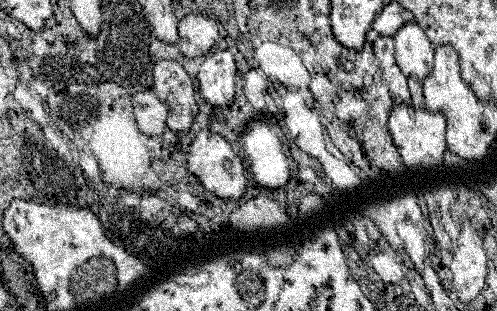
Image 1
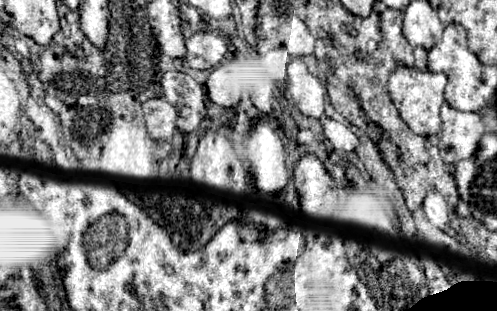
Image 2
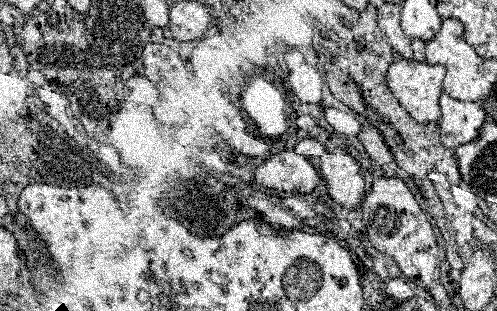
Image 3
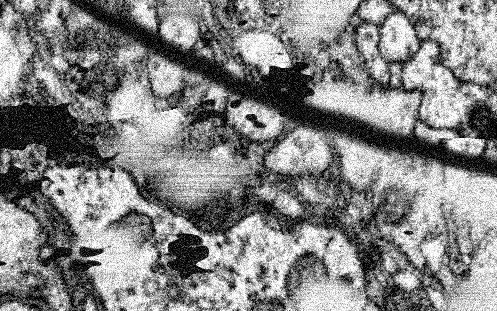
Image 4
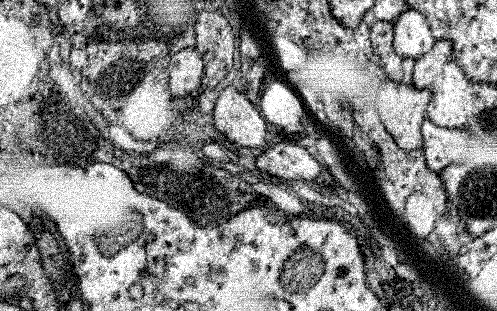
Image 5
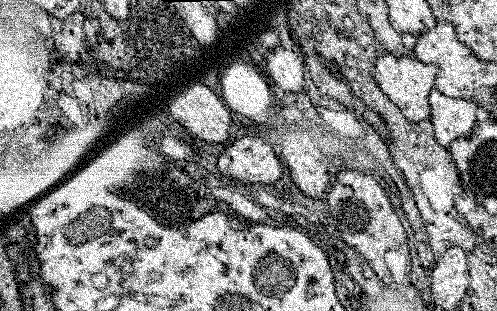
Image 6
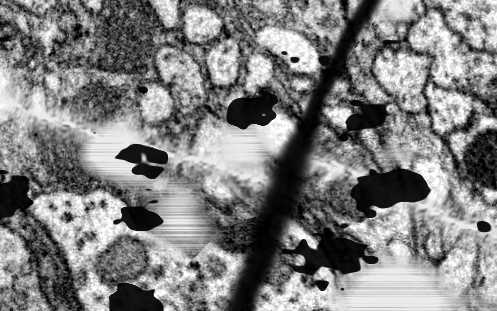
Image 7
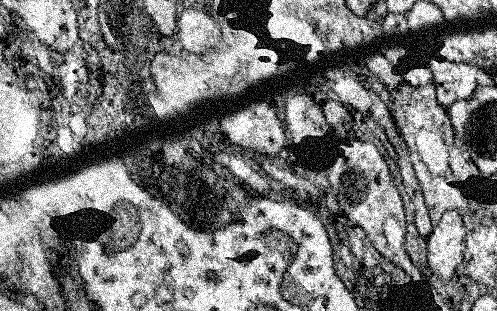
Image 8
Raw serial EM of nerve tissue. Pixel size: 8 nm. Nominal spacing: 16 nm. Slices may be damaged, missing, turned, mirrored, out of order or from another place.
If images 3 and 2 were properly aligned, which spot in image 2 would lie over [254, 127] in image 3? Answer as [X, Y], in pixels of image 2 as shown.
[255, 181]

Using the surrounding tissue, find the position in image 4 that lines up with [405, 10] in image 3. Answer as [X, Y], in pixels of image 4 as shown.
[383, 32]

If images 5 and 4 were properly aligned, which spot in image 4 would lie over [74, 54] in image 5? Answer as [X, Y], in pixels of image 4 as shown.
[57, 59]

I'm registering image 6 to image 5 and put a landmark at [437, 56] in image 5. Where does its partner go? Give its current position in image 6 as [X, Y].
[441, 35]

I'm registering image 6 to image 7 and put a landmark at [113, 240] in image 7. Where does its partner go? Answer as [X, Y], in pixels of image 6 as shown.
[85, 208]

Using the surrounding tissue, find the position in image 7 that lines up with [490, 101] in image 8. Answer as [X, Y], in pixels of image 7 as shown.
[490, 130]

